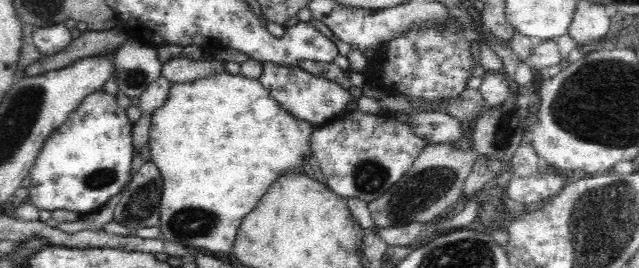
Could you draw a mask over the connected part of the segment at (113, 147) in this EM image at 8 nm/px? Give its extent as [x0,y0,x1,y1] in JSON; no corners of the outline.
[25,90,133,215]

